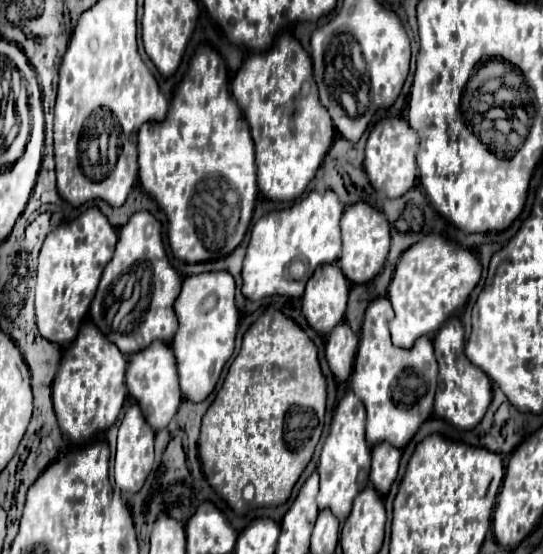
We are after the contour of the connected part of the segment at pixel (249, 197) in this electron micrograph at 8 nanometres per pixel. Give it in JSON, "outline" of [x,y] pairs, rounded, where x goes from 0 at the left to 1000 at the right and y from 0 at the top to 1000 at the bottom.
{"outline":[[[374,81],[363,88],[363,96],[352,106],[344,139],[330,150],[311,204],[304,211],[304,218],[297,222],[267,222],[256,233],[256,255],[252,255],[252,280],[256,280],[256,329],[260,338],[293,366],[293,374],[300,377],[300,384],[308,388],[311,410],[308,410],[308,431],[311,431],[311,446],[319,453],[319,460],[341,475],[370,475],[370,471],[392,471],[392,468],[407,468],[418,464],[433,453],[433,446],[440,446],[440,439],[448,435],[455,410],[462,403],[466,392],[466,377],[470,377],[470,359],[473,359],[473,309],[470,309],[470,265],[462,258],[462,233],[455,229],[451,211],[444,208],[433,179],[422,168],[422,146],[418,146],[418,121],[414,110],[400,99],[400,92],[392,92],[385,81]]]}

